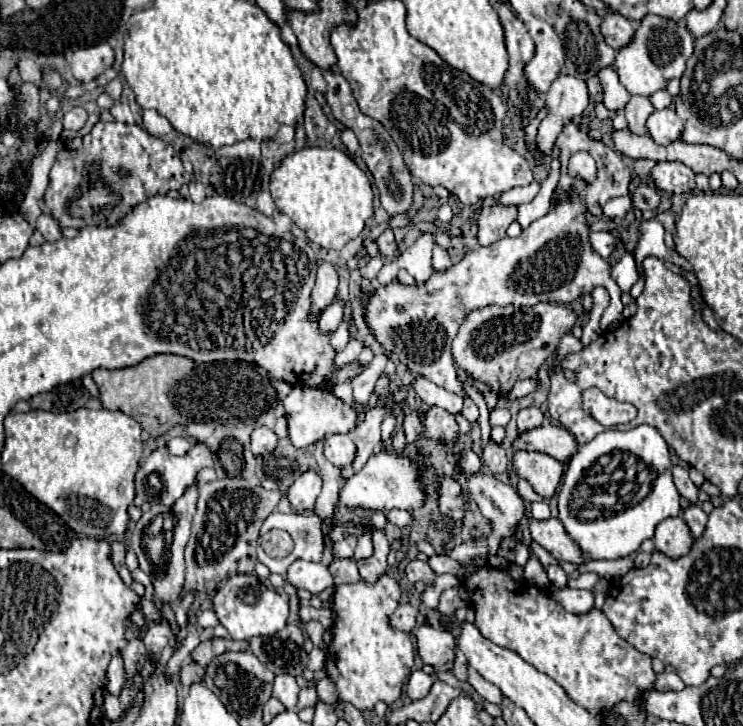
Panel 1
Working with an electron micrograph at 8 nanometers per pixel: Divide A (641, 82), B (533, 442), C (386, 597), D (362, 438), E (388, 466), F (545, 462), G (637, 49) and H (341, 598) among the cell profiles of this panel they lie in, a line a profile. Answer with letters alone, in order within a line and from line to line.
A G
B
C H
D
E
F

